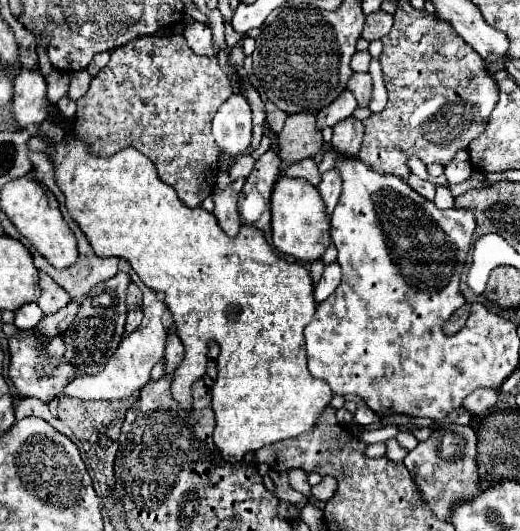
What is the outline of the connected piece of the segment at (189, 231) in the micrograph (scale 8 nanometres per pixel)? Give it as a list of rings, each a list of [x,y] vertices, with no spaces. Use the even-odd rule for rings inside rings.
[[[34,127],[32,135],[40,135],[48,145],[50,145],[50,157],[52,157],[52,165],[54,165],[54,179],[60,187],[60,191],[64,193],[66,197],[66,207],[68,207],[68,213],[70,217],[78,223],[78,227],[82,229],[82,233],[86,235],[86,239],[90,241],[92,245],[92,251],[96,257],[120,257],[120,259],[126,259],[130,263],[130,267],[136,271],[136,275],[142,279],[144,285],[148,285],[150,289],[156,289],[160,293],[164,293],[164,303],[168,305],[172,317],[174,317],[174,325],[176,325],[176,333],[178,337],[182,339],[182,345],[184,345],[184,359],[182,363],[176,367],[174,371],[174,379],[172,379],[172,397],[178,401],[178,405],[188,411],[192,409],[192,383],[196,379],[200,379],[207,369],[207,350],[208,343],[214,341],[220,345],[220,355],[218,355],[218,377],[216,377],[216,383],[214,383],[214,389],[212,389],[212,411],[216,415],[216,429],[214,429],[214,445],[220,453],[220,459],[226,461],[226,463],[238,463],[242,461],[242,457],[250,451],[258,451],[266,445],[272,445],[276,441],[284,441],[284,439],[290,439],[290,437],[298,437],[300,433],[306,433],[314,427],[316,419],[320,417],[320,413],[324,411],[324,407],[330,403],[330,397],[332,397],[332,389],[328,387],[326,381],[322,379],[316,379],[310,375],[308,367],[306,367],[306,349],[304,349],[304,327],[312,321],[314,317],[314,311],[316,311],[316,301],[312,297],[312,279],[308,275],[308,271],[304,269],[302,263],[288,263],[284,261],[270,245],[268,241],[262,237],[260,229],[252,227],[252,225],[242,225],[240,233],[236,237],[228,237],[216,217],[212,213],[208,213],[206,209],[190,209],[190,207],[184,207],[182,201],[178,199],[178,195],[174,193],[174,189],[166,183],[160,181],[158,173],[156,173],[156,167],[152,161],[148,161],[146,155],[142,155],[140,151],[128,147],[128,149],[120,149],[118,153],[110,155],[110,157],[98,157],[94,153],[88,151],[88,145],[78,139],[74,133],[64,133],[62,141],[58,143],[52,143],[50,137],[46,137],[46,133],[40,133],[38,127]]]

